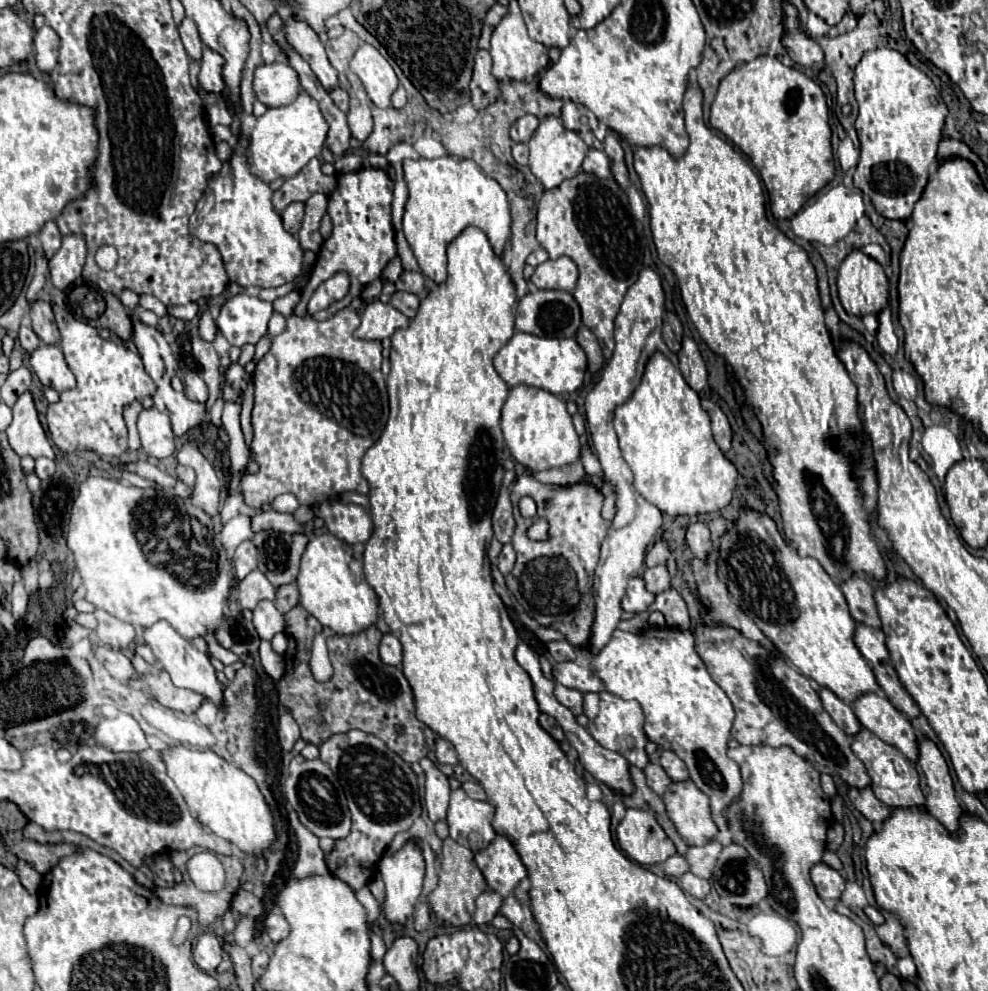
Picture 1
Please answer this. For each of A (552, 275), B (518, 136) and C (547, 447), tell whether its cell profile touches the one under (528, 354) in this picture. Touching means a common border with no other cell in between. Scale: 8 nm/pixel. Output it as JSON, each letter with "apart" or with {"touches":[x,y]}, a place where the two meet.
{"A":"apart","B":"apart","C":{"touches":[538,387]}}

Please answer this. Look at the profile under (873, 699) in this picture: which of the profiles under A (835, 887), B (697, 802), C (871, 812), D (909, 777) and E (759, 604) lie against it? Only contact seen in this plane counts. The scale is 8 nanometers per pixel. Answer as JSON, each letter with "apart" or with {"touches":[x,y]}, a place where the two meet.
{"A":"apart","B":"apart","C":"apart","D":{"touches":[890,744]},"E":{"touches":[866,694]}}

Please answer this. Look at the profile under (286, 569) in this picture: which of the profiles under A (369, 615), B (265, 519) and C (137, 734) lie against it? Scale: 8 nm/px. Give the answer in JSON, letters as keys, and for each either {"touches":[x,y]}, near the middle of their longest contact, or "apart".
{"A":{"touches":[301,557]},"B":{"touches":[280,531]},"C":"apart"}

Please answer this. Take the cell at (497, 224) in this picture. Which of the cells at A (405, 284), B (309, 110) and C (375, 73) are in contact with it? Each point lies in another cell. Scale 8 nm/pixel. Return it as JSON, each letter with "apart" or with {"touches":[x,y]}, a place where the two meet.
{"A":{"touches":[424,276]},"B":"apart","C":"apart"}

